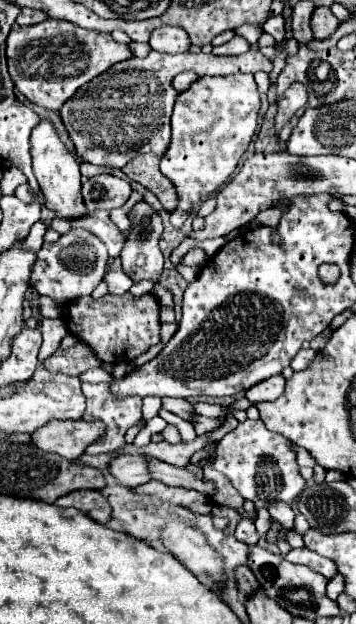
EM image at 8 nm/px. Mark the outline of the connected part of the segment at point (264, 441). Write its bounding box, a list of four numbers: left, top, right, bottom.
[214,419,306,509]

